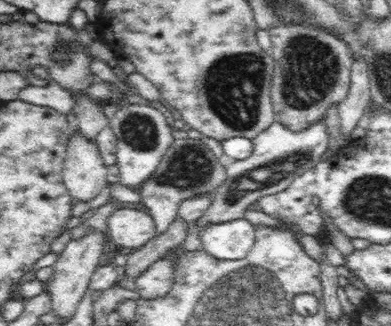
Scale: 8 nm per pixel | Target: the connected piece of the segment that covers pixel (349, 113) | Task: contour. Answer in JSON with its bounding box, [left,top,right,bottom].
[336,56,371,136]

